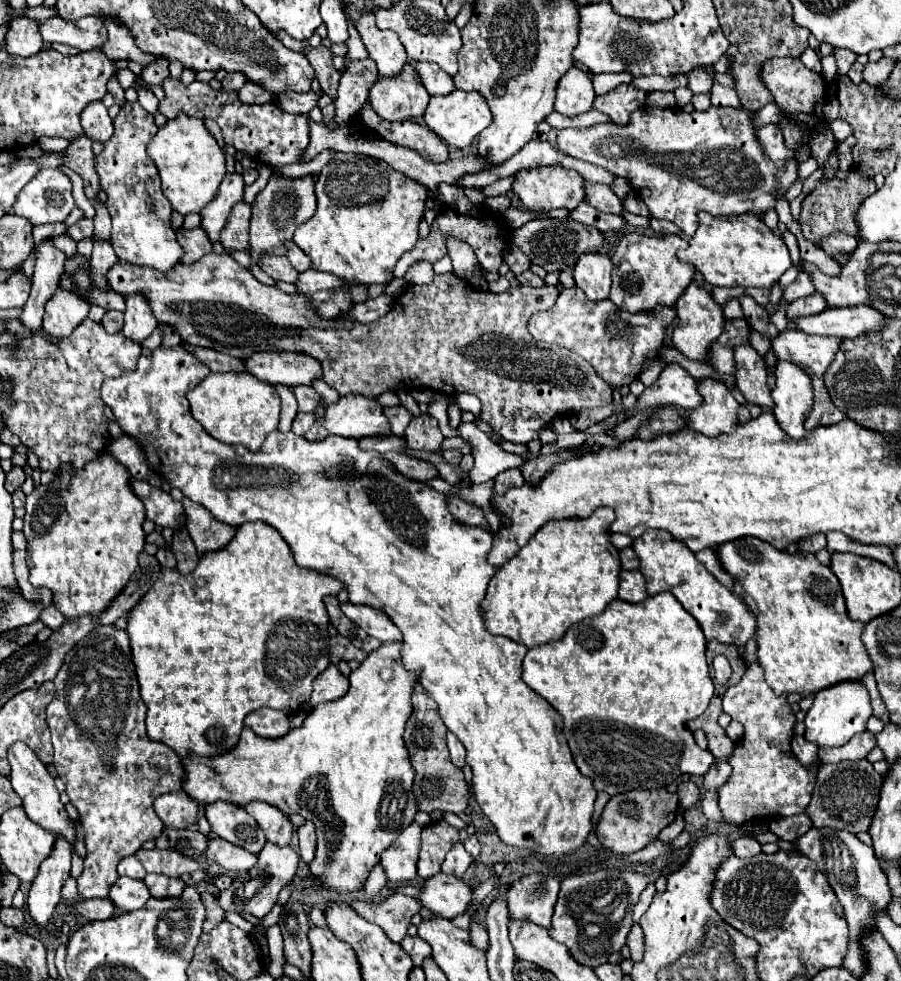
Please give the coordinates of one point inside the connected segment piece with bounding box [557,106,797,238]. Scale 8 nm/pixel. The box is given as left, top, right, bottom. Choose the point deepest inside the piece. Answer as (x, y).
(681, 163)

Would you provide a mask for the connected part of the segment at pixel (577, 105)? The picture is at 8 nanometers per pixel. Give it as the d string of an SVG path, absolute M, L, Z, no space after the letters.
M571 68L557 84L555 110L563 116L577 116L581 112L591 110L593 98L593 84L587 78L585 70Z

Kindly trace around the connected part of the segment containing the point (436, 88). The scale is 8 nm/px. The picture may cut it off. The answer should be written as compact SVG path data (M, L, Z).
M417 62L415 70L417 70L419 78L421 78L421 84L427 88L427 92L431 96L435 96L435 94L445 96L445 94L449 94L449 92L455 90L451 76L445 70L441 70L437 64Z

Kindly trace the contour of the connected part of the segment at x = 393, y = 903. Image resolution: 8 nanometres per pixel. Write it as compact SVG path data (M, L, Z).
M391 894L383 902L357 900L353 902L353 908L365 920L381 926L393 942L401 942L407 934L407 928L411 926L411 918L421 912L423 904L403 894Z

